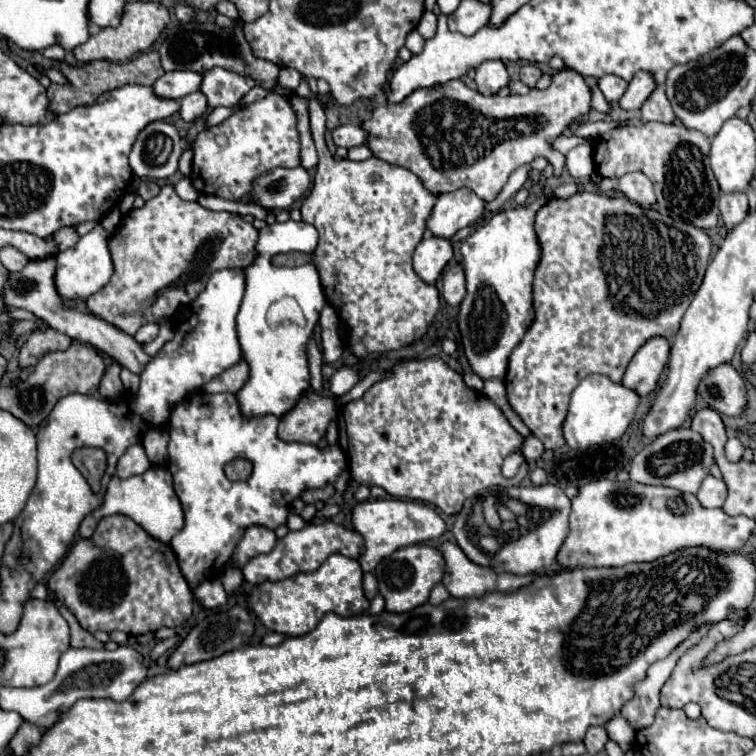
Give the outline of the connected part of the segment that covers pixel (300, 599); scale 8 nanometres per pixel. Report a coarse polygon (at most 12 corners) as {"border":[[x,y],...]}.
{"border":[[332,554],[314,572],[256,586],[268,630],[304,636],[324,614],[370,608],[358,560]]}

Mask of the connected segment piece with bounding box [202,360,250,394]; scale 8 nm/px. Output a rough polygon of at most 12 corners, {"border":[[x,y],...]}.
{"border":[[242,360],[210,380],[204,392],[236,394],[250,376]]}

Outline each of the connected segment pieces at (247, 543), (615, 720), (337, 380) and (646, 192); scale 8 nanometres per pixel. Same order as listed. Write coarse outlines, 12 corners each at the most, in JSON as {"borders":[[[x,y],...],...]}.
{"borders":[[[252,526],[228,566],[244,568],[250,558],[276,544],[272,530]],[[616,714],[606,730],[624,752],[634,742],[630,722]],[[344,366],[332,376],[336,396],[346,394],[360,380],[358,370]],[[642,172],[600,178],[598,190],[622,192],[648,208],[656,202],[654,186]]]}

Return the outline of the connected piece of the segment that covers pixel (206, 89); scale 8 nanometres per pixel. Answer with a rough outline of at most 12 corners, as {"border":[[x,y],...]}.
{"border":[[224,68],[202,76],[210,108],[234,106],[254,80]]}

